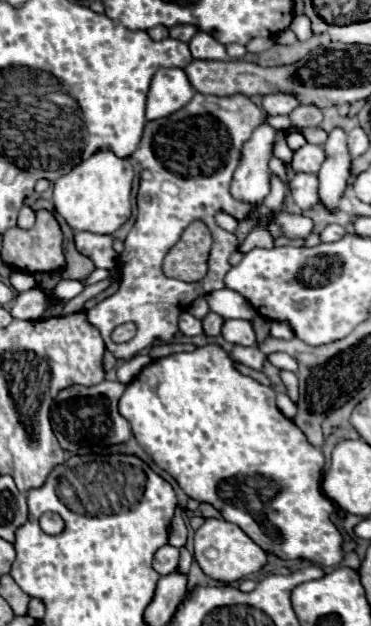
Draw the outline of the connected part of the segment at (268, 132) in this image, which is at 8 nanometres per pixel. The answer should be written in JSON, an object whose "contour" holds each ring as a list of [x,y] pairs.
{"contour":[[[261,124],[253,130],[253,136],[249,138],[249,144],[245,144],[245,156],[241,156],[241,164],[237,166],[237,172],[231,182],[231,194],[235,200],[251,204],[253,208],[263,204],[263,198],[269,194],[269,158],[273,156],[273,142],[275,142],[277,130],[269,124]]]}

